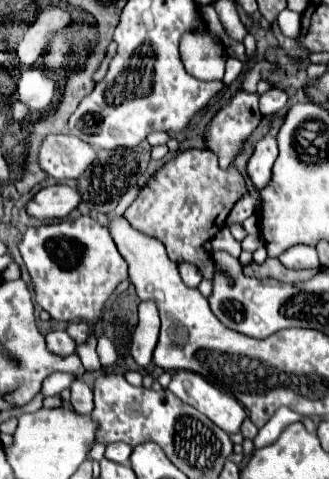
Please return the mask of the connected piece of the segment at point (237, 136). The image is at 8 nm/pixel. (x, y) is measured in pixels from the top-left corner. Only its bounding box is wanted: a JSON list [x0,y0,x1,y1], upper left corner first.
[204,91,260,167]

